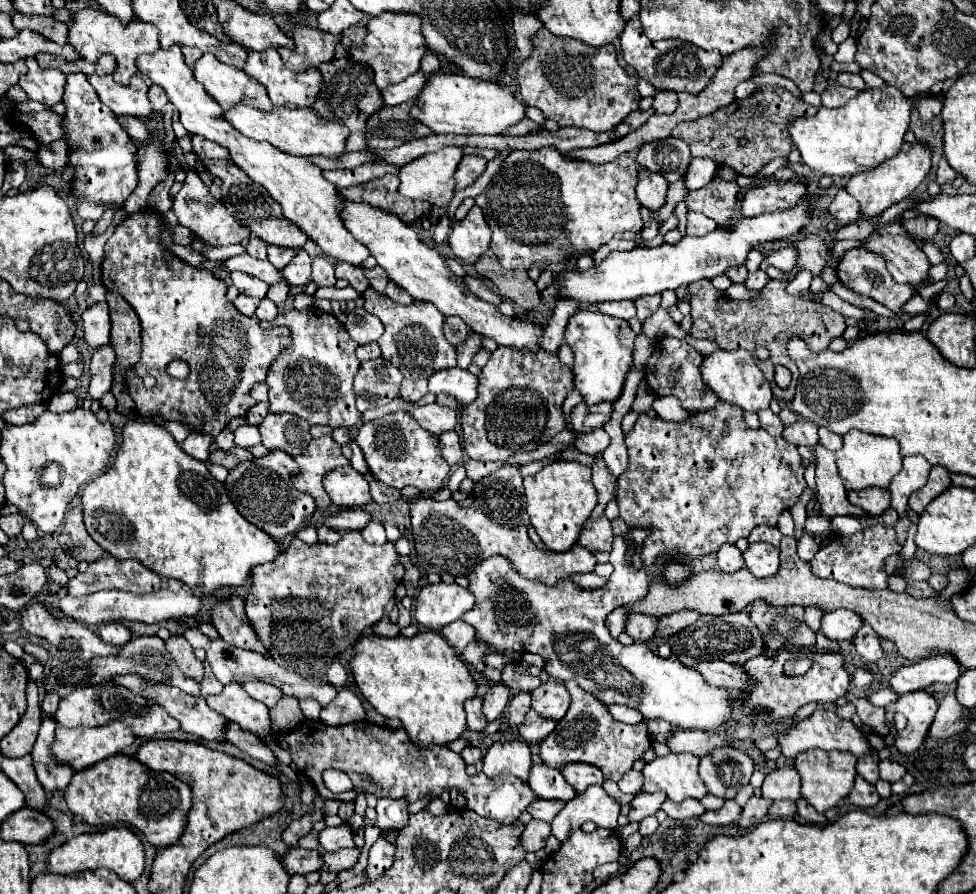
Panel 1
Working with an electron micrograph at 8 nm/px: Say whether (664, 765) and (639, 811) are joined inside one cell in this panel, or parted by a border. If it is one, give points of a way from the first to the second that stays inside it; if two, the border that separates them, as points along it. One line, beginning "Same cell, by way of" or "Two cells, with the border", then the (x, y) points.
Two cells, with the border (643, 791), (645, 791), (646, 793), (655, 793), (657, 790), (662, 790), (667, 793), (668, 799)

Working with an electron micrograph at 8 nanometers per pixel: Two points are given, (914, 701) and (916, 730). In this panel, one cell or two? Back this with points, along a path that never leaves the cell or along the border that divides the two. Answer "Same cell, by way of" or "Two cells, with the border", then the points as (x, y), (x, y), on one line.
Same cell, by way of (916, 716)

